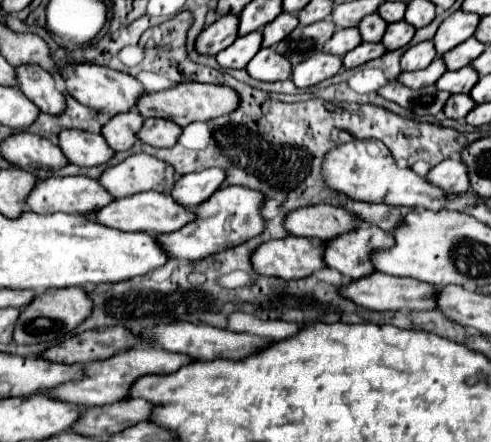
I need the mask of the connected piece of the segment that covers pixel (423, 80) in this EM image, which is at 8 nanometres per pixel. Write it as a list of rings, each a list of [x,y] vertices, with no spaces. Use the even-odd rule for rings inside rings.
[[[435,58],[427,68],[415,70],[415,72],[401,72],[395,80],[409,86],[409,88],[413,88],[413,90],[417,90],[417,88],[435,84],[443,76],[445,70],[447,68],[445,68],[445,64],[441,64],[441,58]]]

